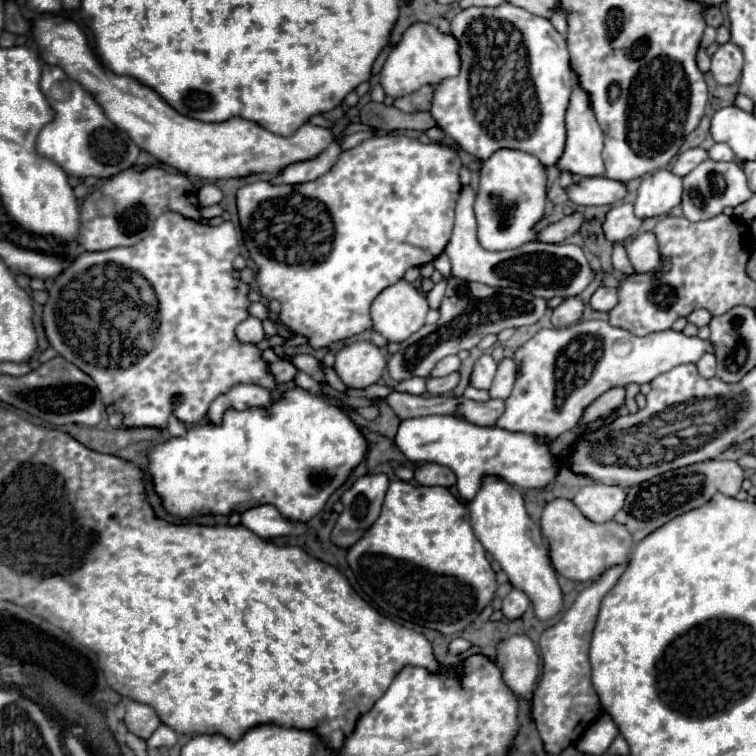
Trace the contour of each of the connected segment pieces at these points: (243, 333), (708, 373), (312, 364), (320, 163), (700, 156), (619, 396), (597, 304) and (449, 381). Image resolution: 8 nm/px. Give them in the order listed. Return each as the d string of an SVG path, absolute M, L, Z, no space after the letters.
M247 318L245 322L241 322L237 326L237 338L241 342L251 342L251 344L257 344L265 338L265 332L263 332L263 324L259 318Z
M705 354L705 356L697 362L697 370L699 370L699 374L701 374L703 378L713 378L713 376L715 376L715 364L717 364L715 356L713 356L713 354Z
M297 354L297 356L293 356L293 364L295 364L301 372L309 374L311 378L315 378L317 382L325 384L325 370L323 370L323 366L321 366L321 362L319 362L317 358L313 358L313 356L309 356L309 354Z
M331 144L315 160L297 162L297 164L291 164L291 166L283 168L275 178L271 178L271 184L303 184L303 182L311 182L311 180L323 176L335 164L339 154L341 154L339 144Z
M691 148L691 150L683 152L683 154L679 154L677 162L673 164L673 172L683 178L683 176L687 176L699 162L703 162L705 158L707 158L707 152L705 152L705 150L701 150L701 148Z
M611 388L607 392L603 392L595 402L591 402L591 406L587 406L587 410L583 412L581 424L587 426L587 424L591 424L595 420L609 418L623 404L625 404L625 388Z
M601 286L593 296L591 296L591 308L593 310L613 310L617 304L619 304L619 298L617 298L617 288L607 288L607 286Z
M459 372L449 374L445 378L429 378L427 380L427 394L431 394L431 396L447 394L457 386L457 382L459 382Z

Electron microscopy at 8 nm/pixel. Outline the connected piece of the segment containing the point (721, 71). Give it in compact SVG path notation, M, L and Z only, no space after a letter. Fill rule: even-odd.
M733 42L717 48L711 58L711 74L719 84L735 84L743 70L743 52Z

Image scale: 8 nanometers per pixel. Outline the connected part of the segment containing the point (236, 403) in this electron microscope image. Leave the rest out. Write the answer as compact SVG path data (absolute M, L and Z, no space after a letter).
M239 384L231 388L227 394L221 394L213 400L207 416L211 422L221 424L223 414L227 410L249 410L251 406L271 406L271 394L255 384Z

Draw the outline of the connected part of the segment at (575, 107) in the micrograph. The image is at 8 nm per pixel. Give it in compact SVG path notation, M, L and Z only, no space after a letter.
M577 84L573 86L573 94L571 94L571 102L567 108L567 144L565 144L565 152L559 158L559 162L555 164L555 168L559 168L561 172L569 172L575 174L579 178L593 178L593 176L603 176L605 174L605 166L603 166L603 132L593 116L591 110L591 102L589 102L589 94L585 90L581 90Z

